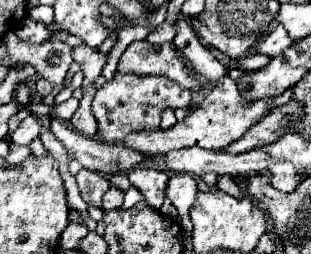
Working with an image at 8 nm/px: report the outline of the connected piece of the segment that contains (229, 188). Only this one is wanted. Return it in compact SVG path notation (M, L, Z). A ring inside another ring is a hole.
M220 175L218 181L216 181L216 187L228 195L234 195L234 197L244 197L244 193L238 189L238 185L234 183L234 179L230 175Z

